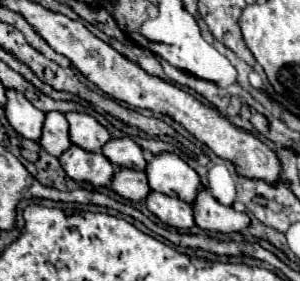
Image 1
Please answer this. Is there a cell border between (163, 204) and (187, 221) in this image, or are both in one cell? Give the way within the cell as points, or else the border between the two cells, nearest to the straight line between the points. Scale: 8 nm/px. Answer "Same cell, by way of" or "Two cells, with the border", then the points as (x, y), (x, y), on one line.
Same cell, by way of (174, 211), (181, 224)

